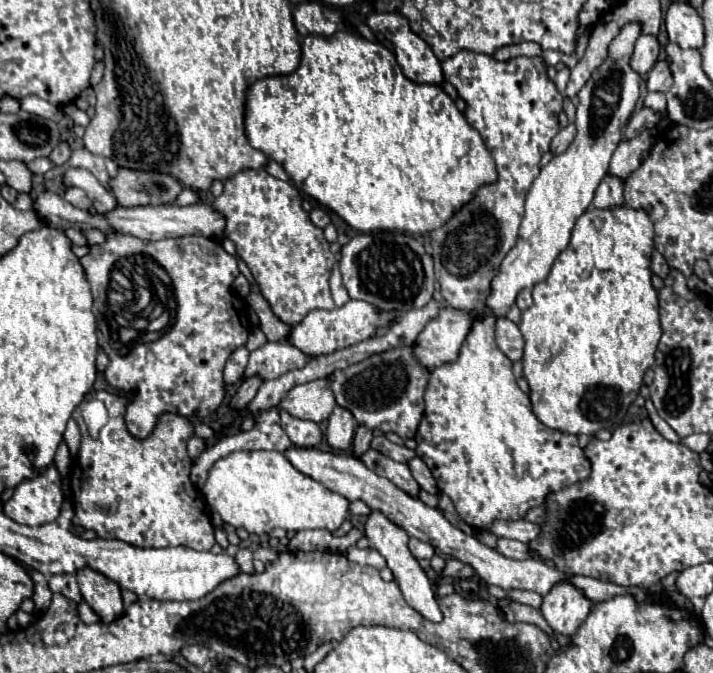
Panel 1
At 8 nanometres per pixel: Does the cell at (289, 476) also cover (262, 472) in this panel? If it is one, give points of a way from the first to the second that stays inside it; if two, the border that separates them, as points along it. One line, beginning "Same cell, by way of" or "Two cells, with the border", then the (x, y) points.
Same cell, by way of (275, 471)

